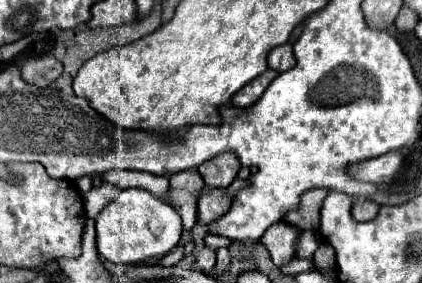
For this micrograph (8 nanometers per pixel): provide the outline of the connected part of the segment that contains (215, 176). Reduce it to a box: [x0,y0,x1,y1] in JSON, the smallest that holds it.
[197,153,241,189]

